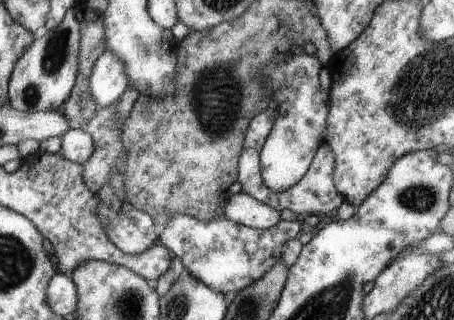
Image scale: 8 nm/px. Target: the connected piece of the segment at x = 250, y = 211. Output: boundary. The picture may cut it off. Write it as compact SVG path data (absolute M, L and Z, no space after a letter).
M241 191L225 206L225 213L232 222L253 228L269 229L281 221L281 213Z

